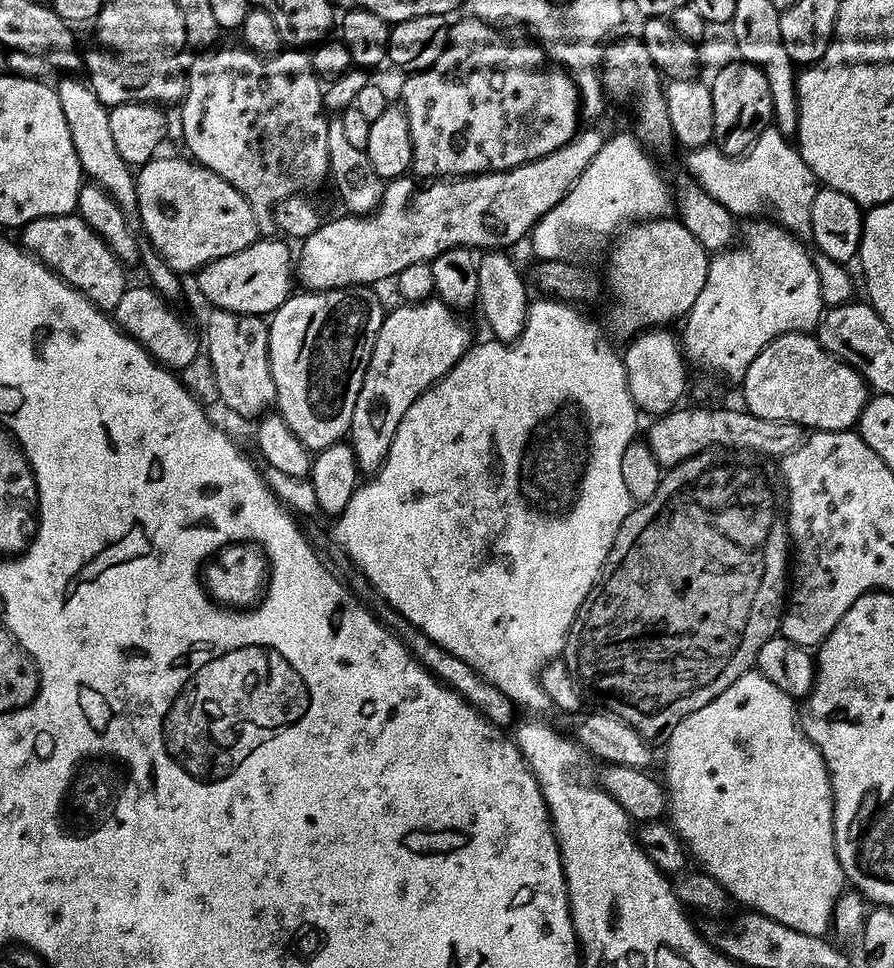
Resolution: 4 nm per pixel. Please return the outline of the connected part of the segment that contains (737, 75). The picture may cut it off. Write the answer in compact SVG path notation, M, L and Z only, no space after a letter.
M736 58L731 63L715 69L713 80L710 80L714 98L714 146L727 156L743 157L751 153L756 139L769 131L772 119L772 99L770 85L766 83L766 74L753 64L745 64Z

